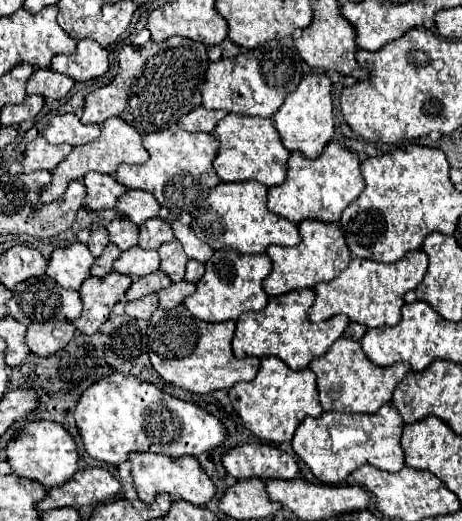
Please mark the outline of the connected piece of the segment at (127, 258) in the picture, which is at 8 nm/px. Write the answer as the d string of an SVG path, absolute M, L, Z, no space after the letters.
M132 247L114 261L114 271L122 275L130 275L132 279L144 277L148 273L158 271L158 253L156 251L144 251L140 247Z

